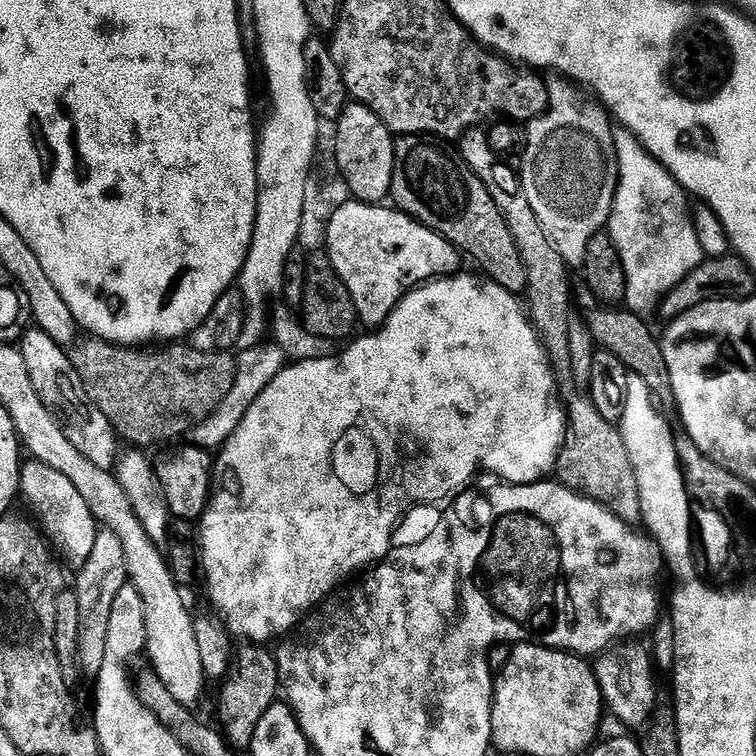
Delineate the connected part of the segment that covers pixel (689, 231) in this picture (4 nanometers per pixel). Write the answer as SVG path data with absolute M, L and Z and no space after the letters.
M613 127L610 132L610 148L616 165L616 197L612 202L612 216L606 225L607 235L620 257L624 267L624 297L627 307L637 314L655 313L661 300L670 289L678 286L690 270L694 270L706 259L706 252L700 245L700 236L688 217L688 200L683 188L665 170L664 165L644 149L644 145L626 128Z

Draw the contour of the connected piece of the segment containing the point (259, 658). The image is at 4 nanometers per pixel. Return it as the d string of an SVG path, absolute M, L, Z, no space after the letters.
M244 646L240 653L235 653L227 676L219 685L220 689L220 724L223 735L232 748L247 749L252 743L253 732L262 720L262 714L277 703L280 688L280 673L276 671L276 658L264 646Z

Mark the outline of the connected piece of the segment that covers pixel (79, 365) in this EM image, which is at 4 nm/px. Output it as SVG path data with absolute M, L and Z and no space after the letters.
M107 342L92 343L96 344L75 349L76 372L80 375L83 395L102 413L105 420L112 423L112 430L117 437L121 441L129 440L132 444L160 444L183 432L184 435L191 433L197 424L201 424L219 406L222 398L226 398L236 381L237 361L233 357L231 360L223 350L203 352L184 342L161 347L164 348L161 352L137 350L132 346Z

